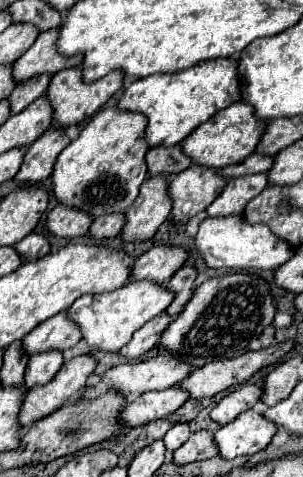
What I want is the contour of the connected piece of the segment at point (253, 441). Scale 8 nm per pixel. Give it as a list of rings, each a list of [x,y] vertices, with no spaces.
[[[247,410],[239,414],[231,424],[221,426],[215,432],[213,442],[217,444],[221,458],[233,460],[237,456],[251,456],[263,450],[275,432],[277,426],[273,426],[255,410]]]

